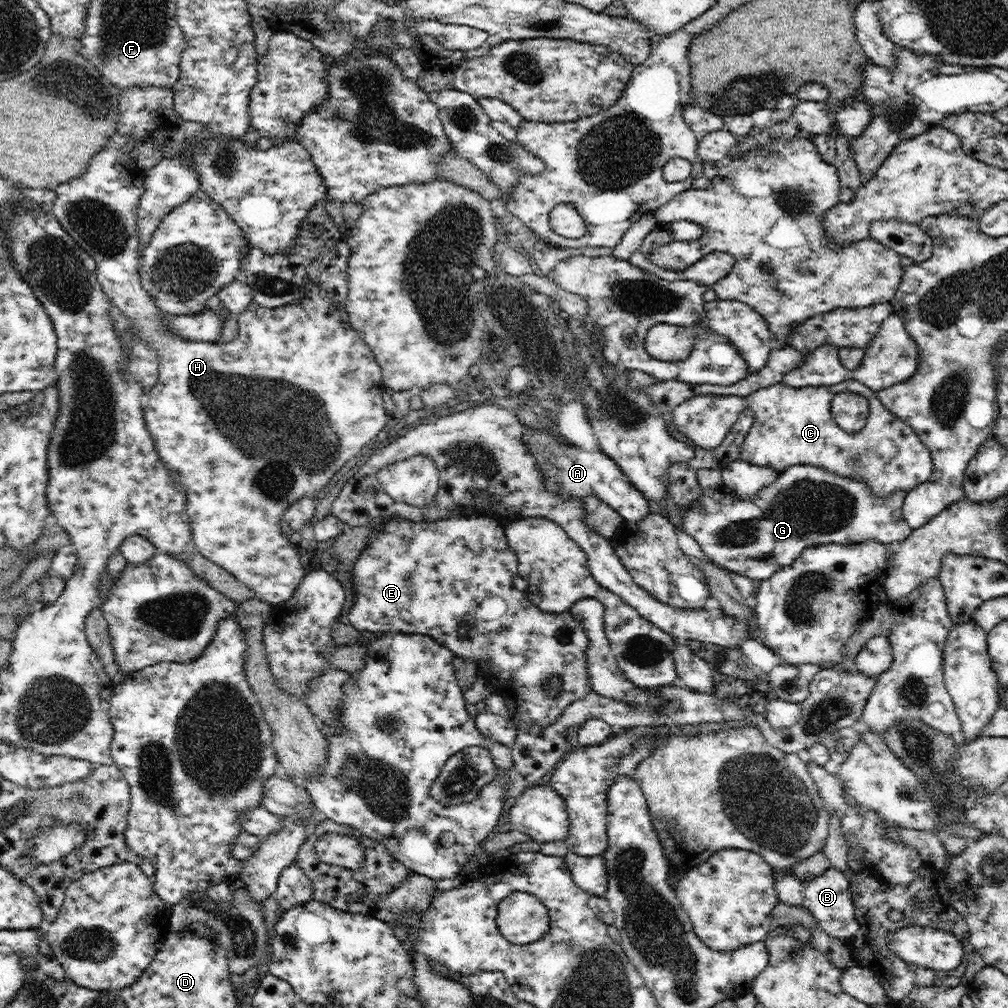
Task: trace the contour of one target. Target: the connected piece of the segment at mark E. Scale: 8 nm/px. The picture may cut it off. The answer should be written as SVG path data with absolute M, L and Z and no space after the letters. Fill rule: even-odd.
M458 513L433 521L422 520L392 520L385 525L378 525L367 538L364 550L362 550L357 560L351 563L349 571L353 586L355 588L356 600L354 600L352 608L350 608L349 618L350 624L363 633L383 634L404 633L404 634L422 634L431 636L438 644L445 646L451 650L455 656L459 656L464 660L471 660L479 667L479 672L486 679L485 682L494 690L494 694L498 694L503 698L509 712L509 719L517 726L520 724L529 724L530 726L550 726L554 724L565 708L575 700L581 699L586 693L585 685L588 683L588 675L586 668L586 647L588 637L582 628L582 625L572 616L569 611L561 613L546 613L538 606L534 605L524 591L517 590L514 587L514 578L519 576L518 557L516 553L508 545L506 540L505 526L500 525L500 521L494 517L484 516L476 513ZM559 676L561 680L561 691L555 696L548 695L548 682L550 678Z

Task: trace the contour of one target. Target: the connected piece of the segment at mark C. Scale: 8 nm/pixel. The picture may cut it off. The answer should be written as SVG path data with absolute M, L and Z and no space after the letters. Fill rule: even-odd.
M846 379L834 386L807 386L794 388L780 382L775 382L747 396L748 404L754 411L755 419L740 446L740 459L758 466L770 466L784 472L789 466L809 464L819 466L838 475L850 478L862 478L872 493L879 497L887 497L897 490L912 490L919 484L926 482L933 473L933 462L930 450L920 441L906 422L900 420L896 414L888 410L877 397L877 392L854 379ZM843 392L858 393L869 402L869 416L864 429L857 434L848 434L837 426L831 415L831 402L835 394Z

